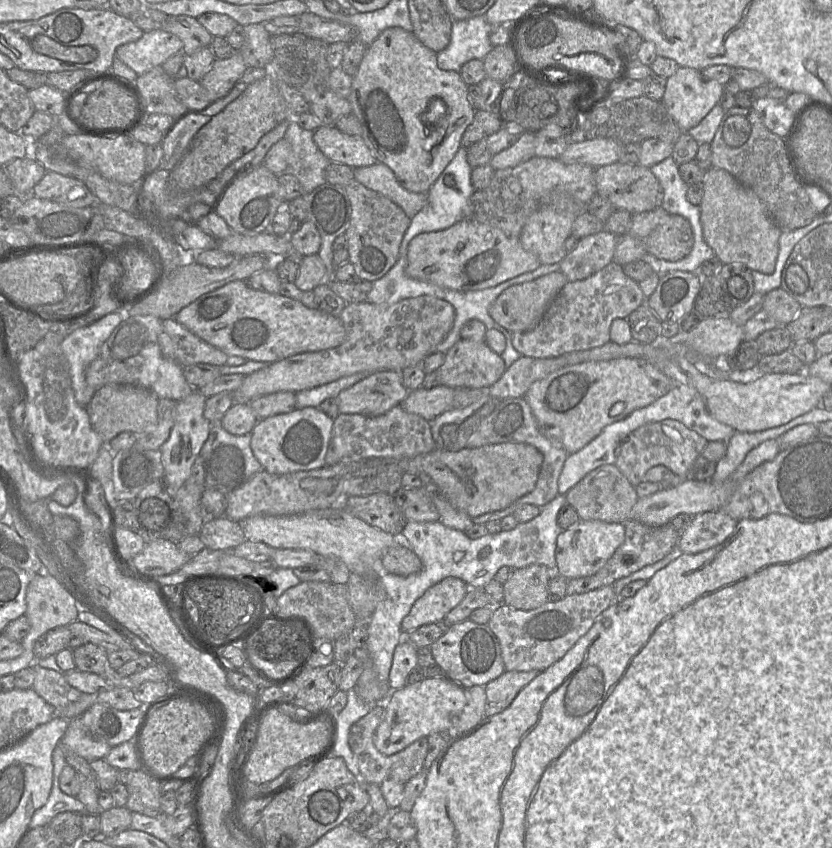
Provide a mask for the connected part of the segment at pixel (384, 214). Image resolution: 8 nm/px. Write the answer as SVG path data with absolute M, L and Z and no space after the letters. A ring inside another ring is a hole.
M356 180L345 186L345 192L351 204L350 223L344 234L348 241L348 260L362 280L374 282L398 261L400 245L411 219L392 200Z

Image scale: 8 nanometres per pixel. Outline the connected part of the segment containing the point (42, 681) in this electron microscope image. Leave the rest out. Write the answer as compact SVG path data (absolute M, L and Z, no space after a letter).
M33 664L35 679L33 689L55 709L63 709L77 701L82 692L71 686L65 674Z

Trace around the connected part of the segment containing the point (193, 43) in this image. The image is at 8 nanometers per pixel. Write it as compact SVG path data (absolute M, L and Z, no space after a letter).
M168 16L160 28L181 39L184 55L190 55L199 49L210 47L213 39L213 36L198 20L190 16Z

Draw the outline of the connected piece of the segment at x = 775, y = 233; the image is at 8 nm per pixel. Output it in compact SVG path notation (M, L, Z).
M710 167L703 179L700 222L703 238L722 264L743 264L752 271L773 273L782 230L770 218L758 196L729 172Z

